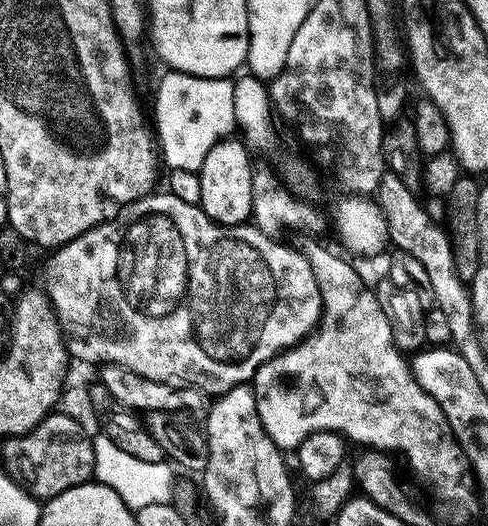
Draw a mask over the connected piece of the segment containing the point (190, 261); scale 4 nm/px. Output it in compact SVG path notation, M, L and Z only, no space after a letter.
M156 190L151 196L143 196L127 204L113 220L94 226L86 235L74 238L68 244L61 244L49 255L52 257L48 260L42 284L52 309L56 311L60 328L68 341L68 355L73 361L85 360L88 364L98 363L100 366L119 364L121 368L142 374L142 378L163 384L199 388L205 394L219 394L229 392L239 384L249 383L266 361L315 332L324 315L322 294L318 290L314 270L303 251L299 247L291 248L288 244L276 243L280 242L267 236L255 223L216 224L201 210L199 204L184 202L167 190Z

